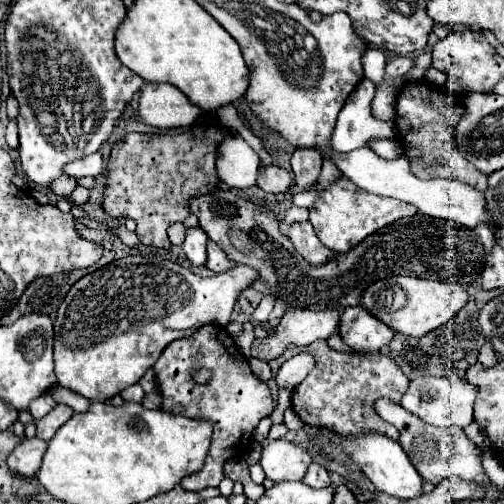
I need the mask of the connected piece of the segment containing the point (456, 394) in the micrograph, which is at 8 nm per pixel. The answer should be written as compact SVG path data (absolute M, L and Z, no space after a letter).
M457 373L445 375L445 377L417 377L409 383L409 389L401 397L401 405L423 419L429 425L435 427L461 427L465 429L473 421L473 405L477 397L477 387L471 385L467 379L459 377Z

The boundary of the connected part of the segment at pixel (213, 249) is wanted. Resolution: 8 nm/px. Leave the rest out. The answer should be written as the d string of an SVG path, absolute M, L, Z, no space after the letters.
M211 239L207 241L207 265L205 267L215 273L221 273L221 271L227 271L233 267L231 261L227 259L227 255L223 253L223 249L217 243L213 243Z

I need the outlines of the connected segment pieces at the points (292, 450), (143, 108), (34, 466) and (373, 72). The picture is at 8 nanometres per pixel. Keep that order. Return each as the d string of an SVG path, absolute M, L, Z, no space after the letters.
M265 441L263 455L261 455L261 467L267 475L267 479L279 483L279 481L301 481L307 473L307 467L311 465L311 455L307 449L285 441Z
M147 83L139 97L141 121L157 129L191 127L203 113L173 85Z
M23 439L19 447L13 449L13 453L7 459L7 465L11 467L11 471L23 475L23 477L33 477L39 467L41 467L41 459L47 451L47 443L43 439Z
M367 49L361 57L365 77L371 79L375 85L379 85L385 77L385 55L379 49Z

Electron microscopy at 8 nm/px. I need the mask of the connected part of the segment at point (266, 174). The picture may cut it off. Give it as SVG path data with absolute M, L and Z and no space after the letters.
M269 165L269 167L259 167L259 177L257 177L257 187L261 187L267 193L283 193L291 185L291 173L279 165Z

